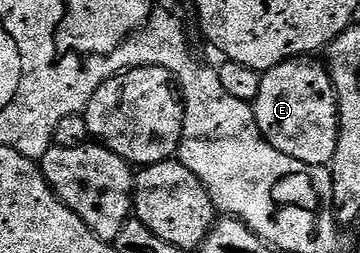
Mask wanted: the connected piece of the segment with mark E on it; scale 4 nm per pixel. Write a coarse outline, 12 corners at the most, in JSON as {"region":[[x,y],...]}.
{"region":[[315,58],[263,73],[261,134],[281,154],[330,165],[339,99]]}

